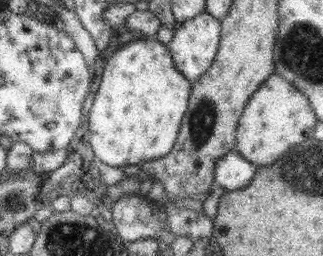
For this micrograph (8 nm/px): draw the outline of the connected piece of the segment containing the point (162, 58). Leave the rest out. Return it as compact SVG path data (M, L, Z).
M150 39L149 42L129 42L117 50L103 72L101 88L97 89L89 110L89 144L98 160L111 167L132 171L143 162L162 158L169 154L179 136L181 121L187 112L192 82L189 82L173 64L167 45Z

